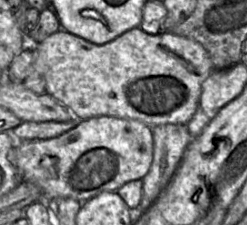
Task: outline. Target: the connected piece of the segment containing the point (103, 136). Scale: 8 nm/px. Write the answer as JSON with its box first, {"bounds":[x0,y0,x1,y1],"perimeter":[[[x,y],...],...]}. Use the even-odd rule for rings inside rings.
{"bounds":[16,116,153,203],"perimeter":[[[95,116],[79,120],[74,128],[51,139],[18,141],[16,161],[21,182],[31,182],[40,187],[44,202],[64,197],[83,203],[101,192],[114,192],[129,181],[143,179],[152,163],[153,147],[151,126],[133,119]]]}

